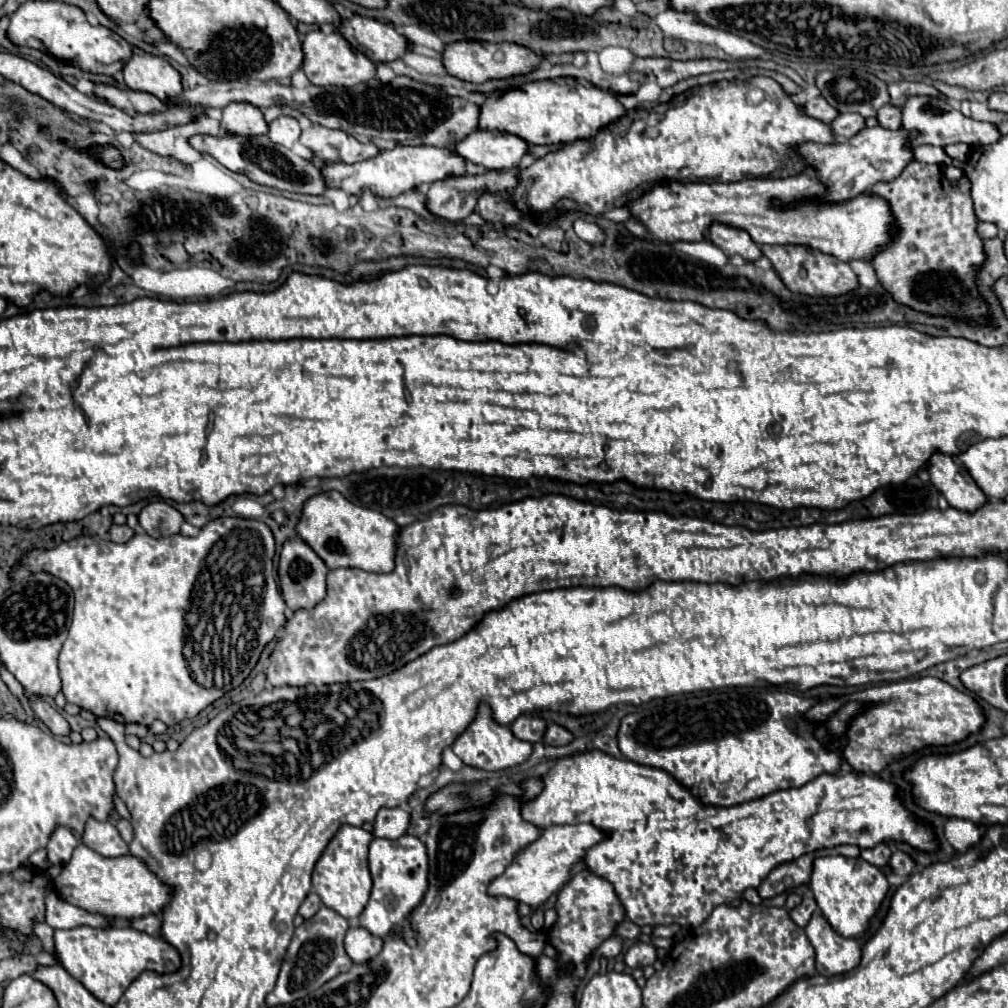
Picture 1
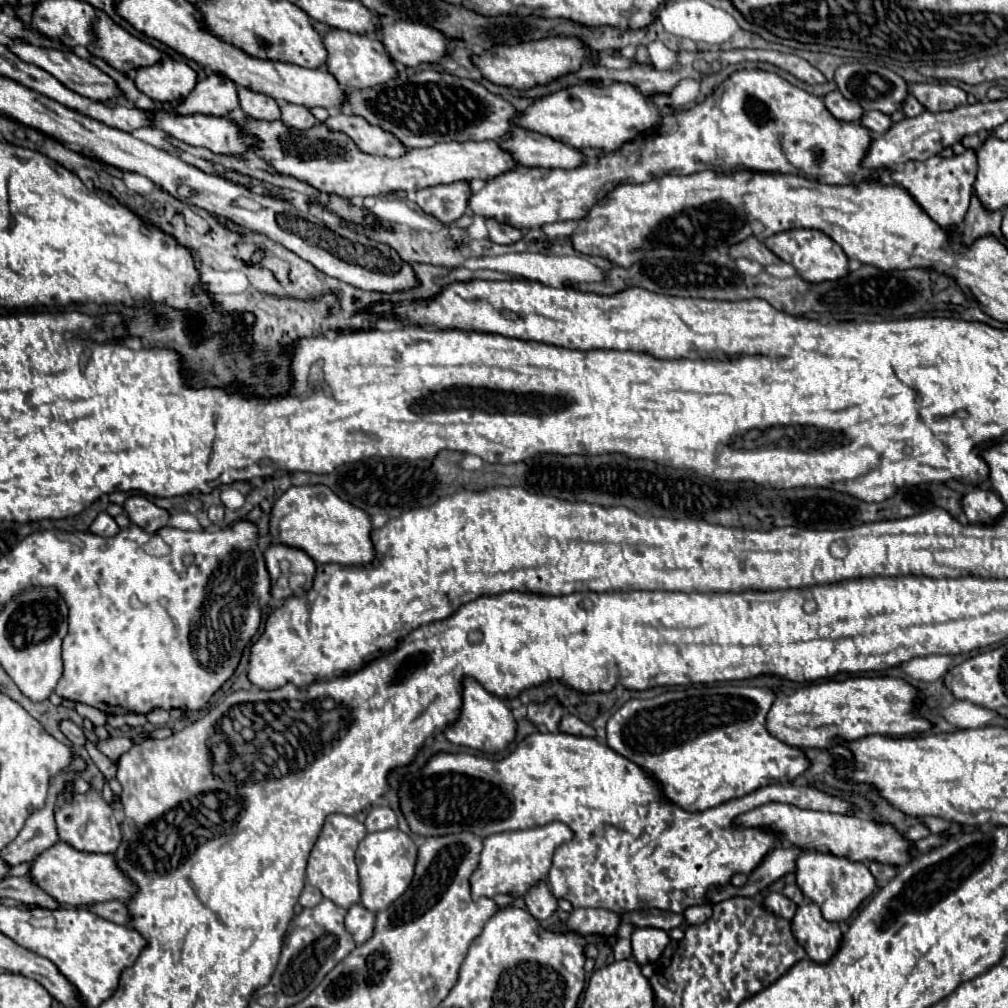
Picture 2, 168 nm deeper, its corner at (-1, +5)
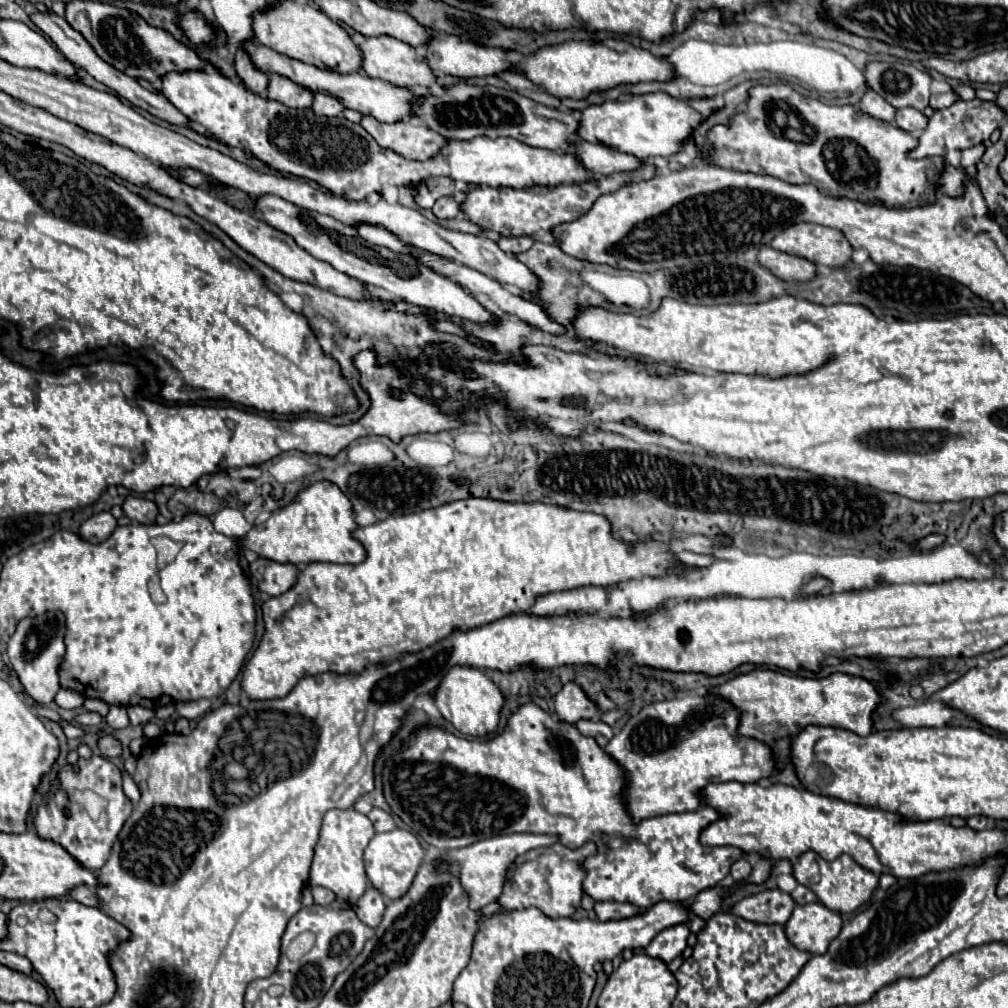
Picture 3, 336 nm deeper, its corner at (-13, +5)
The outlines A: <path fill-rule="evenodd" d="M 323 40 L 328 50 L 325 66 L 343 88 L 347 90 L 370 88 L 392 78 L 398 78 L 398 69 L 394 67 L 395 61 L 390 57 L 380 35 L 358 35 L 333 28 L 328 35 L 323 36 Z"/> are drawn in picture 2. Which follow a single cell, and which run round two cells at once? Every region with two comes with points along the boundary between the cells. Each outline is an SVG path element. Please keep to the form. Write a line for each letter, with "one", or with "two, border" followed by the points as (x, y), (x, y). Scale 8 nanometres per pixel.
A: one

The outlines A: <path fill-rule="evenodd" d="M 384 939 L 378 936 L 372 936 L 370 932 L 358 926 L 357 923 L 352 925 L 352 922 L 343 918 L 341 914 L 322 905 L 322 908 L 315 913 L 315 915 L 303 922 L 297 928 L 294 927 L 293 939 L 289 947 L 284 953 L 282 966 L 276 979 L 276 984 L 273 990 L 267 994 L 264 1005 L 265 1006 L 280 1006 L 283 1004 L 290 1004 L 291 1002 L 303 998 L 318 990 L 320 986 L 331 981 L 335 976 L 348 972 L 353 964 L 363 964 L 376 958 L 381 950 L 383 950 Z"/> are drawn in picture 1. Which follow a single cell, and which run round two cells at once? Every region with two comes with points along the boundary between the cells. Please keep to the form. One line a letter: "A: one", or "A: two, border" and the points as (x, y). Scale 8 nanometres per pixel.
A: two, border (352, 925), (344, 935), (343, 945), (346, 954), (354, 962)

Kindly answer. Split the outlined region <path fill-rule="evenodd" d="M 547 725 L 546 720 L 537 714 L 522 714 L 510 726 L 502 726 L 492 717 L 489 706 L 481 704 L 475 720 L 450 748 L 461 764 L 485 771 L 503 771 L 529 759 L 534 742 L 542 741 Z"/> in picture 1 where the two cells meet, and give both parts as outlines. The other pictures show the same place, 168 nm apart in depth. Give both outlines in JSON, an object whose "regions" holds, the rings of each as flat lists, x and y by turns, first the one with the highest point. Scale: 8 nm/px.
{"regions":[[[486,704,479,706,479,713,475,720,450,748,460,758,461,764,485,771,503,771,518,766,528,760,533,752,533,745,530,742,519,740,511,732,510,726,502,726,494,720]],[[522,714,510,724,510,728,516,738,533,745,534,742,542,741,547,725,546,720,537,714]]]}

